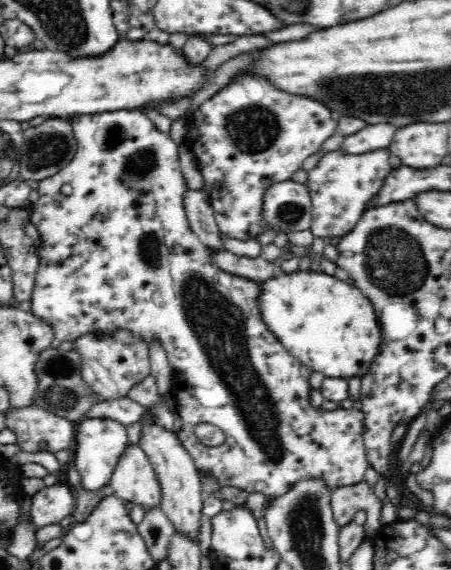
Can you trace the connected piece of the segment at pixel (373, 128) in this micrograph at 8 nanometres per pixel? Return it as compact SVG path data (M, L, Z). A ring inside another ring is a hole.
M370 125L345 136L339 150L348 154L361 154L367 151L377 151L377 149L390 148L391 141L395 135L396 128L393 125Z

